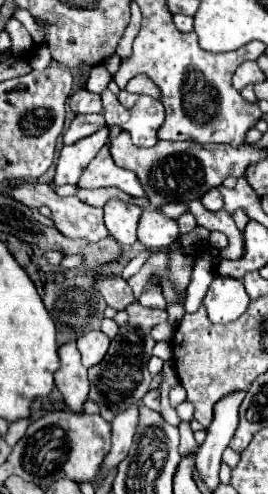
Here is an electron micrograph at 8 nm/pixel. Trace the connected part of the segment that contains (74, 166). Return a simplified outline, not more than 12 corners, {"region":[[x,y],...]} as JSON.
{"region":[[109,131],[63,147],[53,187],[75,185]]}

